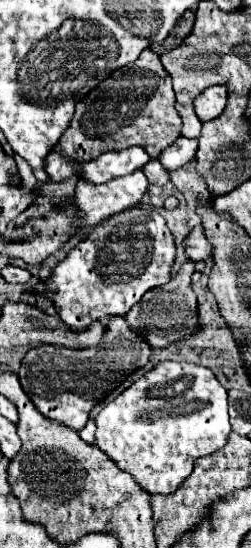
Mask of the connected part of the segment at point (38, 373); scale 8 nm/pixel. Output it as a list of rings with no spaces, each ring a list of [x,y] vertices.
[[[116,316],[108,322],[106,342],[88,350],[70,350],[64,346],[42,344],[32,348],[20,366],[18,378],[26,396],[30,396],[34,408],[42,412],[48,420],[60,422],[66,428],[82,430],[88,412],[96,402],[100,402],[110,390],[114,390],[126,376],[142,368],[150,358],[150,346],[144,340],[136,340],[136,334],[130,334],[128,324],[122,316]]]

